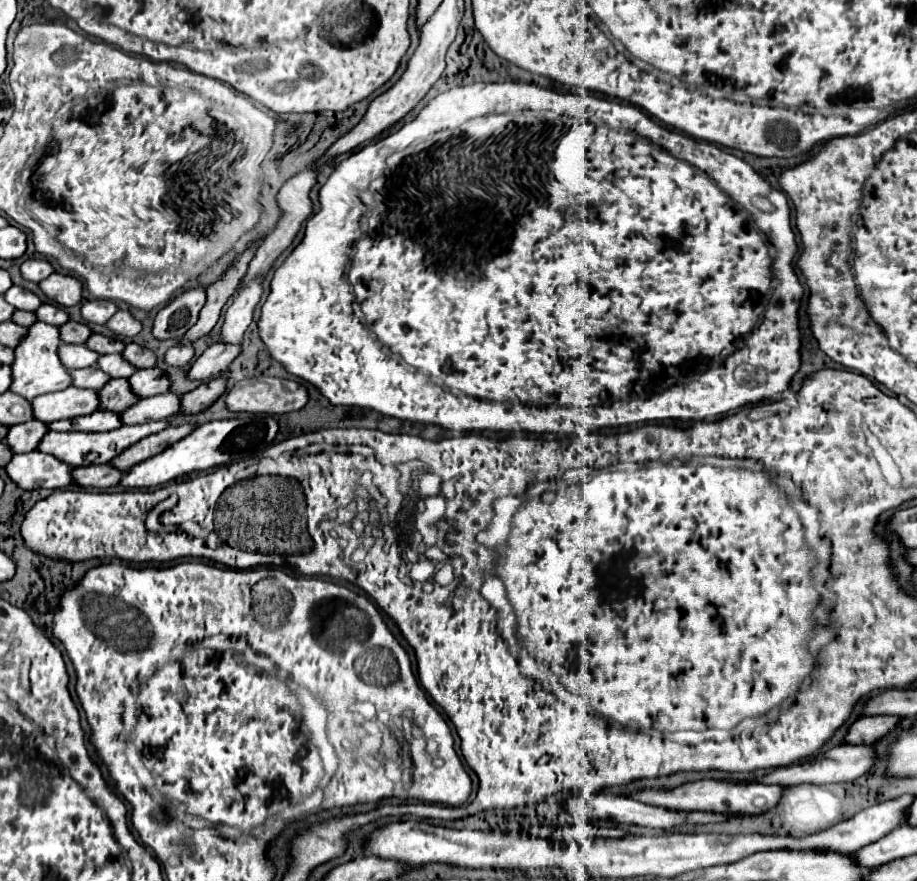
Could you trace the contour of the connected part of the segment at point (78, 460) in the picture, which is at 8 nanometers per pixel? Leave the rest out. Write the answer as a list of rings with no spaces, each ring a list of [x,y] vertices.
[[[153,421],[153,423],[143,423],[143,425],[123,425],[119,429],[113,429],[113,431],[107,431],[107,433],[55,433],[55,431],[49,431],[37,445],[37,451],[41,453],[47,453],[47,455],[53,455],[57,457],[59,461],[71,465],[71,467],[79,467],[79,465],[93,465],[93,463],[109,463],[115,455],[107,455],[107,457],[101,457],[103,453],[121,453],[125,451],[127,447],[131,447],[133,443],[137,443],[139,439],[151,435],[151,433],[157,433],[161,429],[165,429],[169,423],[167,421]]]

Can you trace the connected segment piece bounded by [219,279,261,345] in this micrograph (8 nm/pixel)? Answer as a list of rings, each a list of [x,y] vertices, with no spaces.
[[[261,279],[251,281],[233,301],[233,305],[225,311],[225,321],[221,327],[221,343],[227,345],[239,345],[243,339],[243,333],[247,331],[251,319],[253,319],[253,309],[259,303],[261,297]]]

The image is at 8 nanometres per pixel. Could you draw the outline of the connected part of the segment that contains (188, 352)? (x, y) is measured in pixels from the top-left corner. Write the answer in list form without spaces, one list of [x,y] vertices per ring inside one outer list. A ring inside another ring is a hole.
[[[173,347],[165,353],[163,361],[169,367],[179,367],[181,369],[191,361],[191,357],[193,357],[193,347]]]

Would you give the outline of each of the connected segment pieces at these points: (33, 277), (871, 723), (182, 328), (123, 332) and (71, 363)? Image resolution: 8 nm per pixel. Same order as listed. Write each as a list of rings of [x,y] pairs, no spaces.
[[[29,259],[21,265],[21,277],[27,281],[33,281],[33,283],[43,281],[51,273],[53,273],[53,267],[43,259]]]
[[[887,715],[861,717],[855,723],[851,723],[843,741],[849,745],[871,745],[877,739],[881,739],[885,733],[893,731],[893,727],[899,721],[901,721],[899,717],[887,717]]]
[[[197,287],[185,291],[155,315],[151,335],[155,339],[179,339],[179,335],[185,335],[195,325],[195,319],[203,303],[205,303],[203,289]]]
[[[117,311],[105,327],[115,333],[117,337],[135,337],[141,331],[141,323],[129,311]]]
[[[61,343],[59,347],[59,361],[63,363],[63,367],[73,367],[73,369],[83,369],[83,367],[91,367],[95,365],[95,359],[99,355],[95,355],[95,351],[87,349],[85,345],[65,345]]]

